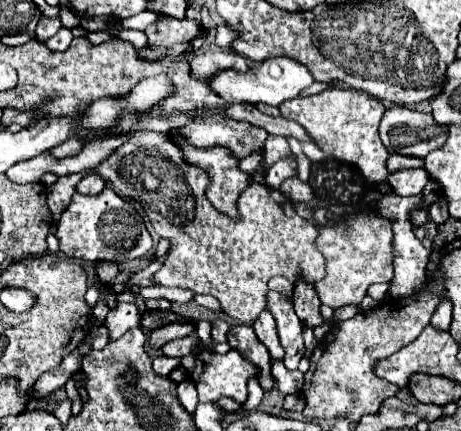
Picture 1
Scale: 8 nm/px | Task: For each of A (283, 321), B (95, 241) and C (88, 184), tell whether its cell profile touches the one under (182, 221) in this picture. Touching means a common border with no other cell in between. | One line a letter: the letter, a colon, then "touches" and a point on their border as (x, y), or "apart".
A: touches (266, 299)
B: touches (116, 193)
C: touches (100, 176)

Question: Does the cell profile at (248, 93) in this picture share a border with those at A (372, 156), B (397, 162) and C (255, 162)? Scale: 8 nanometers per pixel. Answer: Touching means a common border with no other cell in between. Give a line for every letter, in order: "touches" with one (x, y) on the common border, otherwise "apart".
A: touches (287, 100)
B: apart
C: apart

